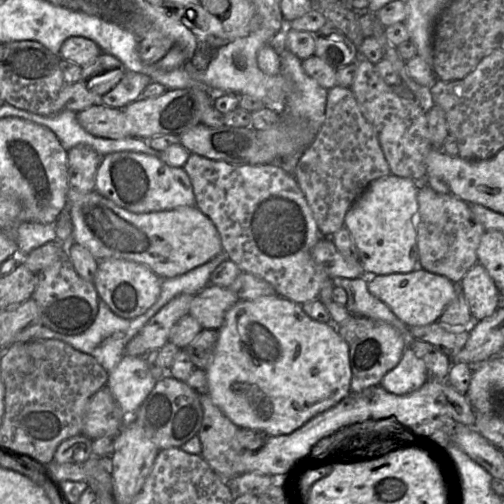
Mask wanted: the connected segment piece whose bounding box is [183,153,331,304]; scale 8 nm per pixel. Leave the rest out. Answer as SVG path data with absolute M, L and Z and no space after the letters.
M190 153L186 163L183 166L183 169L189 176L190 181L192 183L193 192L196 200L195 205L214 223L222 241L223 251L227 255L228 260L233 261L238 266L241 272L254 274L269 282L276 290L276 293L286 299L289 299L299 304L318 299L319 293L324 282L331 278L323 270L322 267L315 263L311 253L312 248L319 240L321 240L322 238L329 237L323 237L323 235L321 234L317 223L313 217L312 211L308 206L305 195L303 194L293 174L287 172L279 163L230 164L220 160L212 160L209 158L205 158L195 153Z

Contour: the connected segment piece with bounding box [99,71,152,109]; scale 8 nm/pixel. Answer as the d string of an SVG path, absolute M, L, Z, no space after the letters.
M127 71L120 82L103 95L99 102L109 107L123 109L129 103L139 99L151 82L152 80L147 74Z

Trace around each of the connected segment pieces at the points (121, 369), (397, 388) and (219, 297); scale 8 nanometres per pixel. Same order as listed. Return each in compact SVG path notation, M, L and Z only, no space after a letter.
M124 355L109 373L106 386L122 411L132 417L156 383L157 380L151 374L145 357Z
M406 348L398 365L381 380L380 386L396 395L406 395L420 389L429 379L425 362Z
M209 284L193 296L189 314L203 329L219 330L224 323L226 312L239 300L228 287Z

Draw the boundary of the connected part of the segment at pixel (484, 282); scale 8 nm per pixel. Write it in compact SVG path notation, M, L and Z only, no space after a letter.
M480 263L471 267L457 285L468 303L472 323L492 316L502 304L496 284Z

